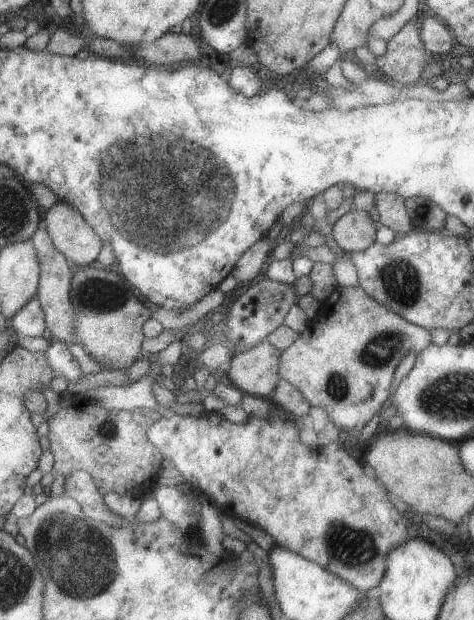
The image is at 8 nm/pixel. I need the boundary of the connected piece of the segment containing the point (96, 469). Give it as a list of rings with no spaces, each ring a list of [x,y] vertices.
[[[81,395],[60,398],[56,414],[53,414],[47,422],[49,451],[53,456],[52,474],[61,474],[65,477],[69,472],[85,470],[92,477],[98,492],[103,496],[112,491],[116,494],[140,498],[156,486],[156,474],[158,474],[158,466],[160,466],[163,456],[149,442],[146,433],[149,426],[162,415],[154,409],[135,408],[131,411],[103,409],[86,401]]]

